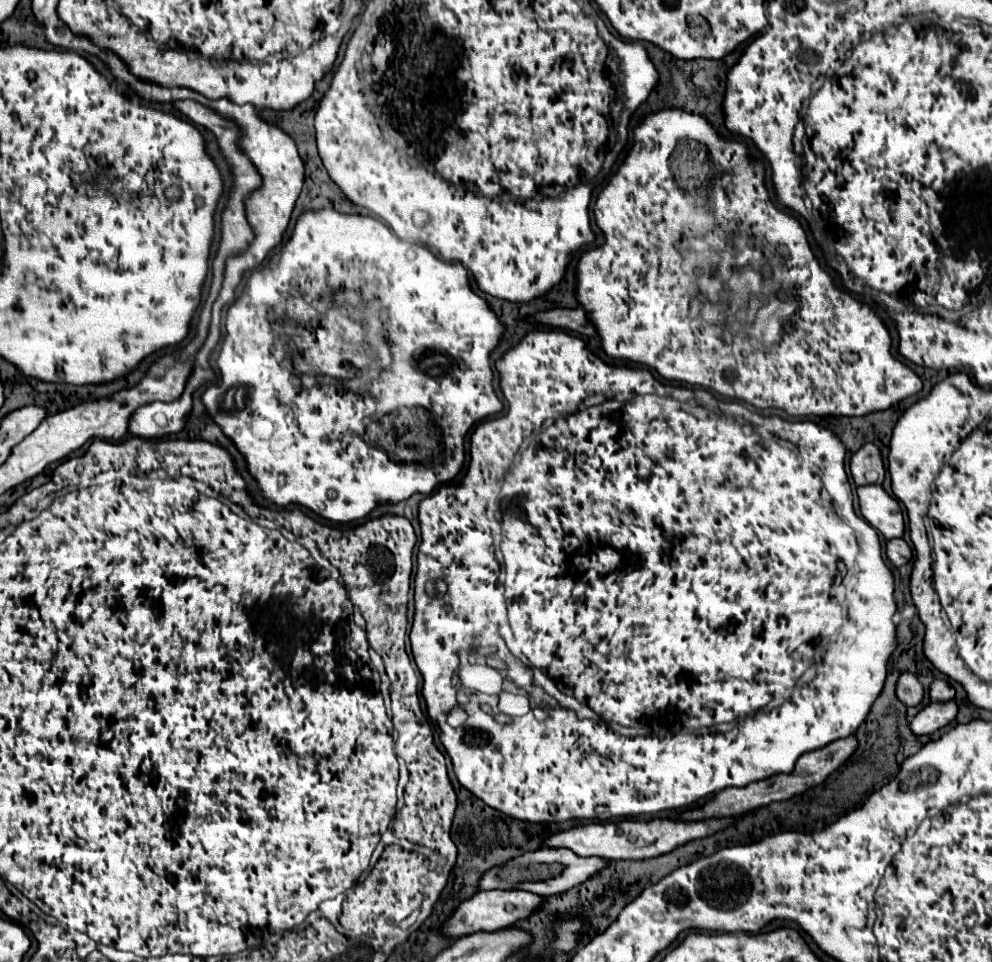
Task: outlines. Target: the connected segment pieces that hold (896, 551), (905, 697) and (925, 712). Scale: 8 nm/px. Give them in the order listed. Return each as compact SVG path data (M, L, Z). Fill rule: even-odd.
M890 539L890 541L886 543L886 557L888 557L888 561L890 561L894 567L902 567L902 565L906 565L906 563L910 561L912 551L910 551L910 547L906 545L904 539Z
M908 671L900 673L898 683L896 683L896 697L908 707L918 707L922 701L922 695L924 695L924 689L920 681Z
M954 701L930 703L914 715L914 719L910 721L910 731L918 737L930 735L930 733L946 727L950 721L954 721L956 713L958 713L958 707Z

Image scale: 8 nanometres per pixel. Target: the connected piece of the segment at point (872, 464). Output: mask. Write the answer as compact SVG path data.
M866 443L862 449L858 449L852 459L850 459L850 473L856 485L866 485L864 475L866 471L876 471L880 475L878 483L884 479L884 465L882 465L882 455L880 449L872 443Z

